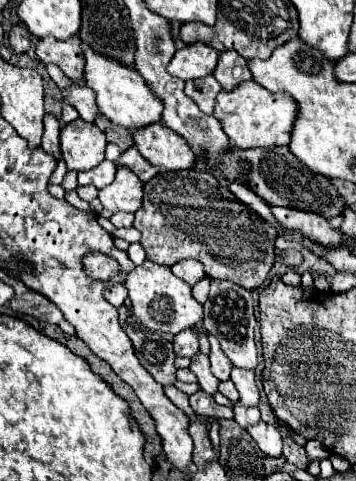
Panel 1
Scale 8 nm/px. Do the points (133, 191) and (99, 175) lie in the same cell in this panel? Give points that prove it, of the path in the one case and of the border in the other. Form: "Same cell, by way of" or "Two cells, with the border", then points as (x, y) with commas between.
Two cells, with the border (99, 189), (104, 188), (105, 186), (108, 186), (109, 184), (111, 184), (111, 182), (113, 182), (118, 167)

